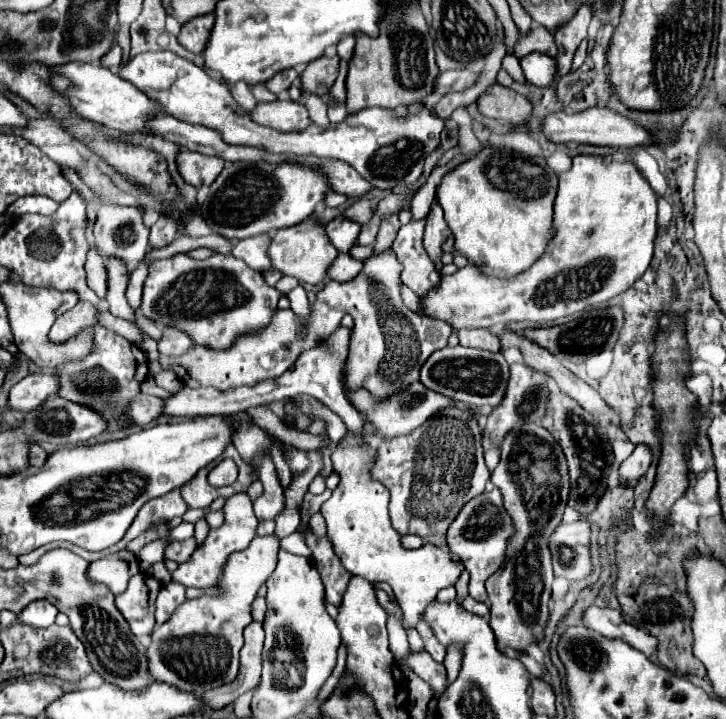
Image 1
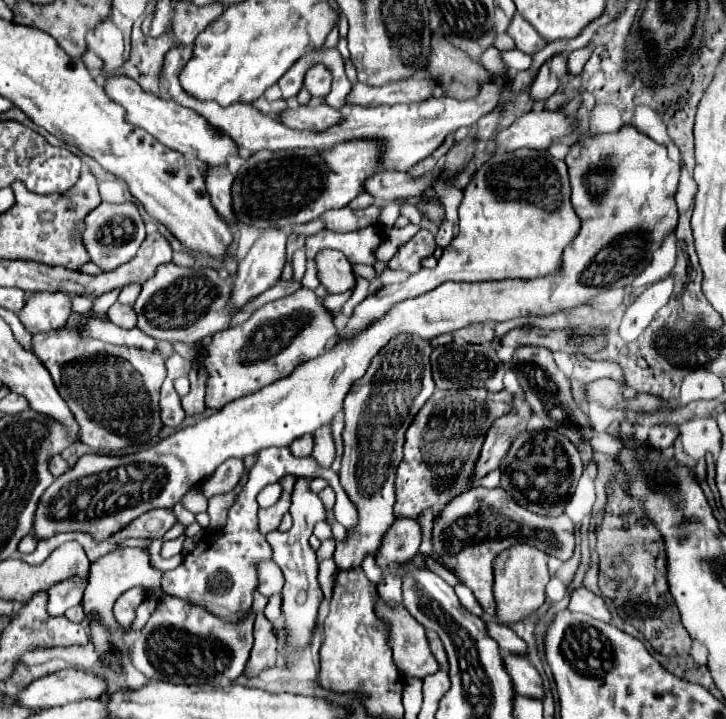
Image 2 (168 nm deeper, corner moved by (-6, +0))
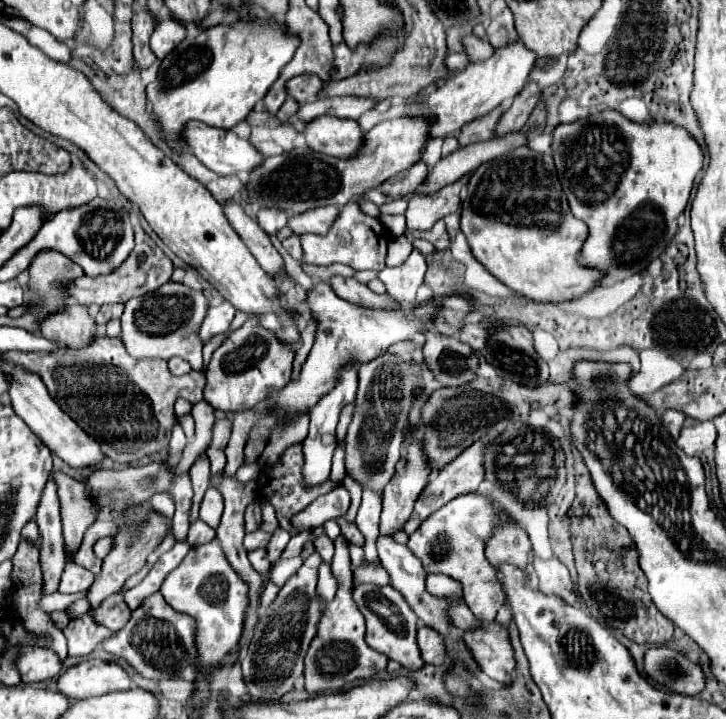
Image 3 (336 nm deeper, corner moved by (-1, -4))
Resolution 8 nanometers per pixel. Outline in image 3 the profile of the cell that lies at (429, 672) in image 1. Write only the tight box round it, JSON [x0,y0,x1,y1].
[353,584,423,670]

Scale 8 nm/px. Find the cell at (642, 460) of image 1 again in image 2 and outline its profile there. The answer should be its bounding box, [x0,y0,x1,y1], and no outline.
[648,426,678,450]

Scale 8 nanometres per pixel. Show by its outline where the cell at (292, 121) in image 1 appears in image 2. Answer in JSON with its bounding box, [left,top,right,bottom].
[280,104,342,130]

